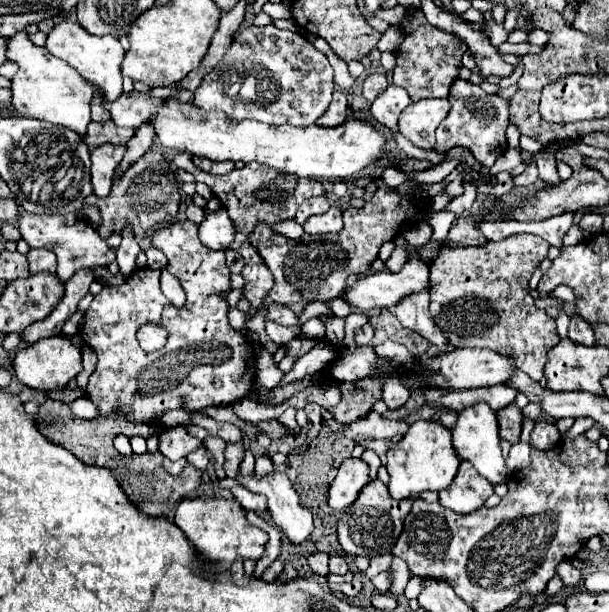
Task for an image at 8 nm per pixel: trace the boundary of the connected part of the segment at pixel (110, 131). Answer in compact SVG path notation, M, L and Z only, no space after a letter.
M111 121L105 123L89 123L87 135L83 137L83 141L89 145L89 149L95 149L99 145L127 145L127 141L133 137L133 129L129 127L117 127Z

